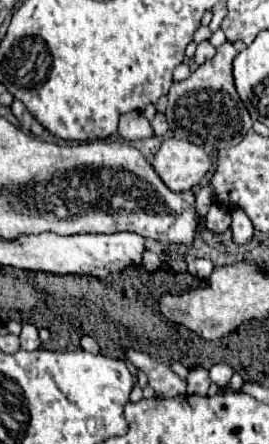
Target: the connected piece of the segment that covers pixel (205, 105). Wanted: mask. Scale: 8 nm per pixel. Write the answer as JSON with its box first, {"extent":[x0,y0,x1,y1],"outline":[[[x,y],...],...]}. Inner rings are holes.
{"extent":[166,43,252,151],"outline":[[[224,43],[216,49],[214,59],[200,65],[188,79],[172,83],[166,117],[176,139],[186,139],[208,151],[218,151],[222,147],[238,145],[252,129],[252,119],[242,105],[232,79],[232,59],[236,55],[238,51],[232,43]]]}

